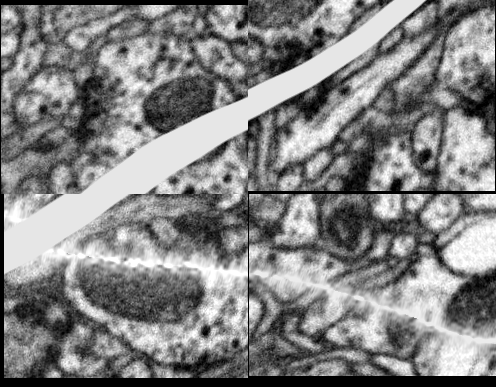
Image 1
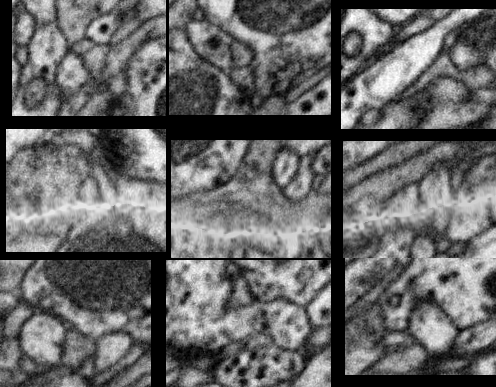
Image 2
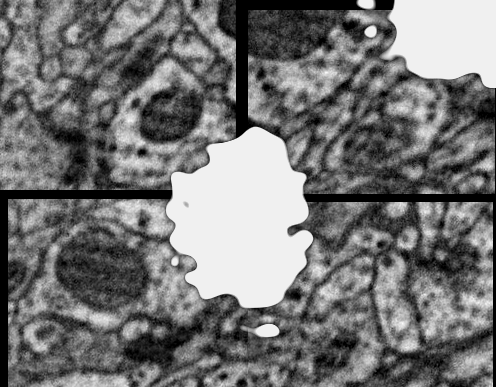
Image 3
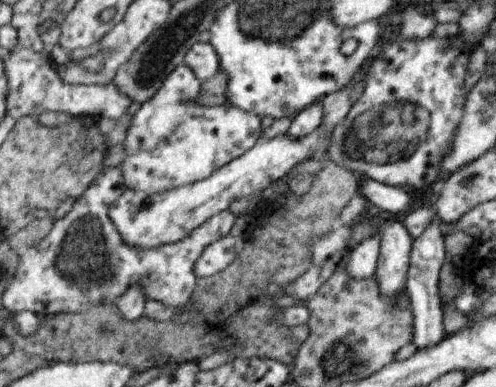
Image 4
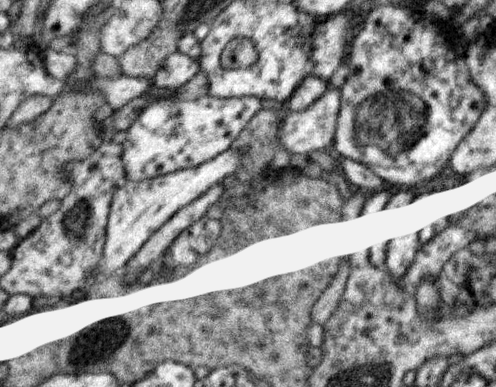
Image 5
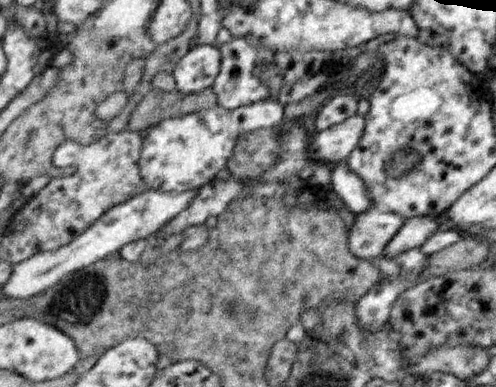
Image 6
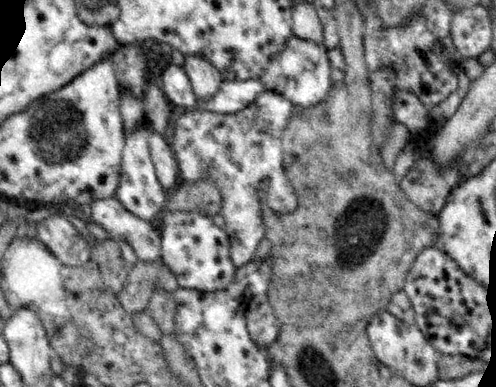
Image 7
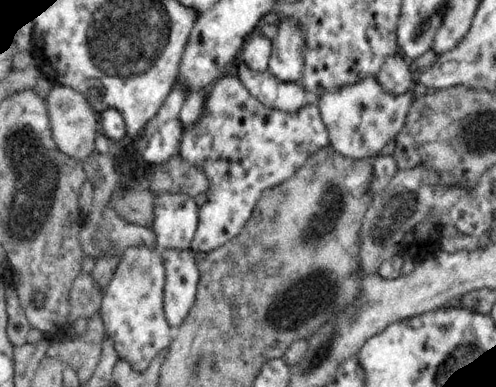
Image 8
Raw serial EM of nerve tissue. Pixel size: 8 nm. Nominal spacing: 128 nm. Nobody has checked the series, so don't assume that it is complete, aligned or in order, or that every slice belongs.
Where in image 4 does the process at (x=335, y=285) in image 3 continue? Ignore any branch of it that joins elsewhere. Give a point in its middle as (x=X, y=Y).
(x=362, y=264)

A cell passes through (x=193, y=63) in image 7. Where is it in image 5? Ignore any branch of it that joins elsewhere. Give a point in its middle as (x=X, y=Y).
(x=312, y=129)

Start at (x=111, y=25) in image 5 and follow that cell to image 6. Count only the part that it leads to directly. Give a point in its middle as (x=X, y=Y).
(x=174, y=15)

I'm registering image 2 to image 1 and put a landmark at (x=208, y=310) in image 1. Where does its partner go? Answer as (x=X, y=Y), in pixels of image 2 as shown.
(x=197, y=307)

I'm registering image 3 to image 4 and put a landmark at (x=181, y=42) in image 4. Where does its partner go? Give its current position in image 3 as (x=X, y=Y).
(x=168, y=38)

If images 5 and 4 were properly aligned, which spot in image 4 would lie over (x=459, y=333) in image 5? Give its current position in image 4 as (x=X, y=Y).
(x=453, y=315)

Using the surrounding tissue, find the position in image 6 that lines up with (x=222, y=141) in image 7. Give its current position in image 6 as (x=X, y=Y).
(x=295, y=160)

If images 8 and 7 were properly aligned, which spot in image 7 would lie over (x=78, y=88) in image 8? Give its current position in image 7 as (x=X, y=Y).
(x=48, y=209)

